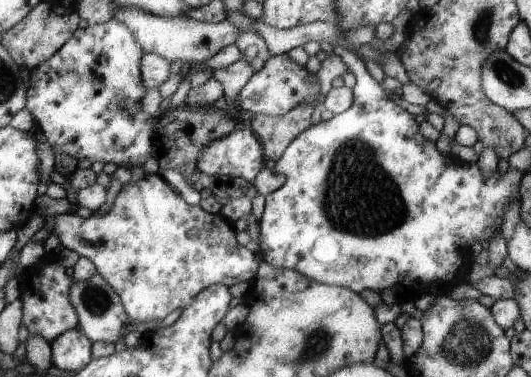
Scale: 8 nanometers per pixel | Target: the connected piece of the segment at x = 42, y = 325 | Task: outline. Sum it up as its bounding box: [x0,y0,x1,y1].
[20,257,81,342]

